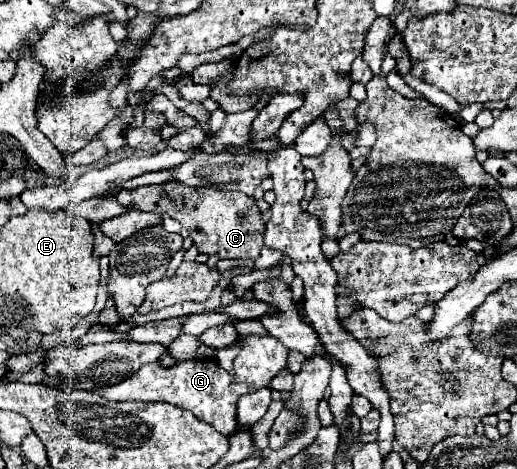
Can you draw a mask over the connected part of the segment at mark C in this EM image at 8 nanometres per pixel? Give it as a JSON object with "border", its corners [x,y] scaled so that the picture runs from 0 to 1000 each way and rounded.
{"border":[[[325,388],[259,403],[253,437],[269,450],[327,458],[346,471],[366,493],[385,539],[397,544],[424,544],[424,552],[493,552],[513,522],[513,475],[505,471],[505,450],[493,437],[493,424],[474,412],[435,412],[416,399],[366,399],[354,390]]]}

